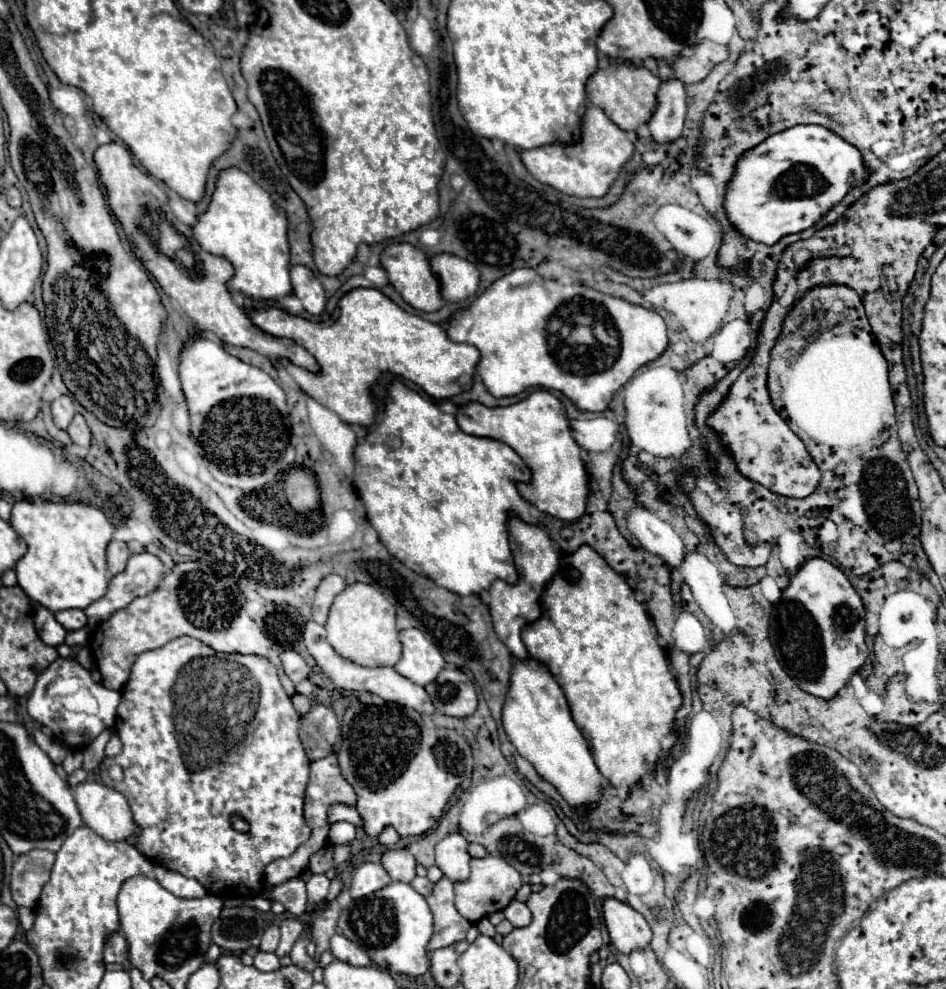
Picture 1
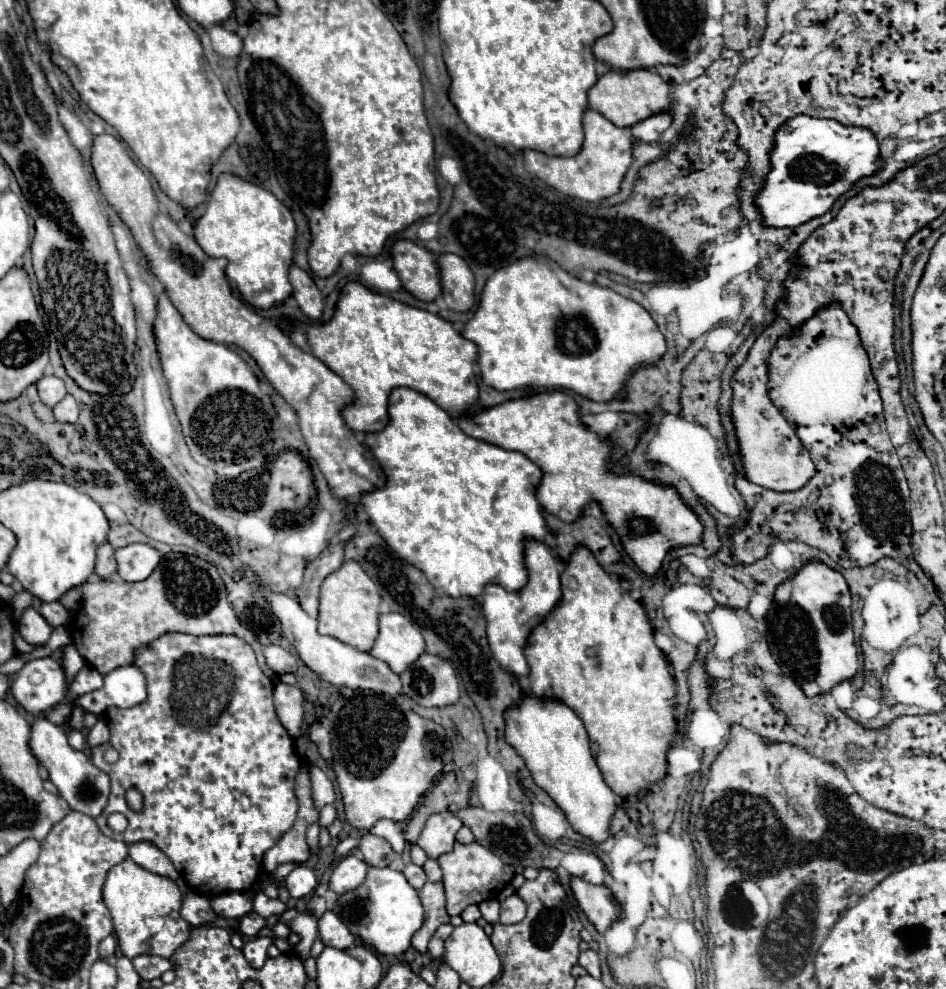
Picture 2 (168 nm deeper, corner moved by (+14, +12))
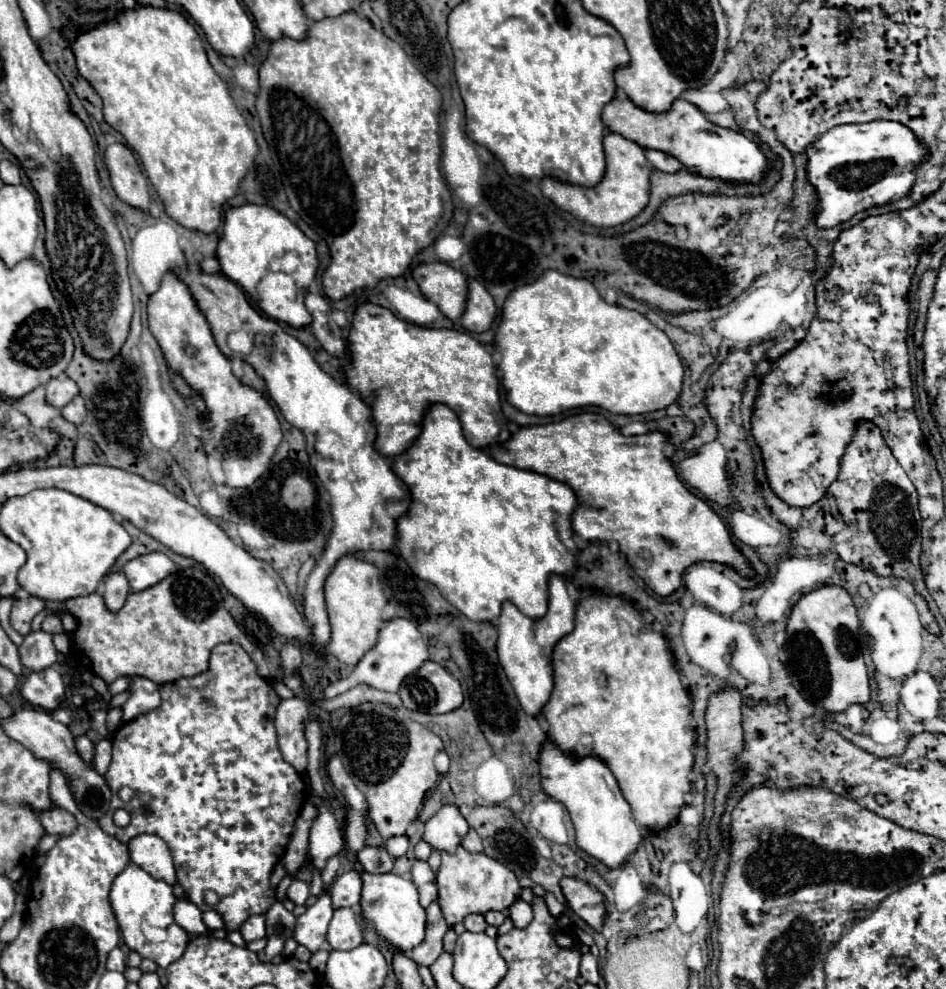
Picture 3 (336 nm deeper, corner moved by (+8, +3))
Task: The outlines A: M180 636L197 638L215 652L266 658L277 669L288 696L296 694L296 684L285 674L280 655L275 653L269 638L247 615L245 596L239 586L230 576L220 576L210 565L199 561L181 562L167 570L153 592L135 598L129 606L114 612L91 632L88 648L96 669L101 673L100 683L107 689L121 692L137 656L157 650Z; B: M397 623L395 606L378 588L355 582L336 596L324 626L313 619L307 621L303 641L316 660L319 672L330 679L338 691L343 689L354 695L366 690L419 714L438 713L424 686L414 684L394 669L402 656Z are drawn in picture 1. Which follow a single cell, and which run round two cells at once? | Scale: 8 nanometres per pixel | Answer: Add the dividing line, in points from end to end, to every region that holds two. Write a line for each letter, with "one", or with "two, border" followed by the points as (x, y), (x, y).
A: one
B: two, border (324, 626), (326, 641), (346, 659), (367, 667), (380, 665), (393, 667)

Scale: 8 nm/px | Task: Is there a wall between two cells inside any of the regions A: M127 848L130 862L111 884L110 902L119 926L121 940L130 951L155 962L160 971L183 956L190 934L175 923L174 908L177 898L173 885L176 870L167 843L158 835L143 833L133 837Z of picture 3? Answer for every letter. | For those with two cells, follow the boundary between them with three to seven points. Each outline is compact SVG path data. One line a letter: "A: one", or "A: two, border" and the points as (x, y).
A: two, border (130, 862), (134, 862), (153, 877), (164, 880), (172, 886)

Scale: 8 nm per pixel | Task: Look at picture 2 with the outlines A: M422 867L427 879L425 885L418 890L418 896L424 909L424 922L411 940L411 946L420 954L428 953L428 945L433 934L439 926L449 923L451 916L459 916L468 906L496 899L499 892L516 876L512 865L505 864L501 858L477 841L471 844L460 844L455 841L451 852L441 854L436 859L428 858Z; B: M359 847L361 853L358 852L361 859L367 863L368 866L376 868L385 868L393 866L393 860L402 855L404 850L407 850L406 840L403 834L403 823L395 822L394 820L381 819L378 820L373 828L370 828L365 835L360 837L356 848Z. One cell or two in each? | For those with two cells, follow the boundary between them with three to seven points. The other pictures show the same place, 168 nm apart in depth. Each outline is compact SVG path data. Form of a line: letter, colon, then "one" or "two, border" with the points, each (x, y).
A: two, border (437, 859), (441, 870), (441, 883), (445, 896), (446, 913), (449, 917)
B: two, border (367, 832), (382, 837), (397, 857)

